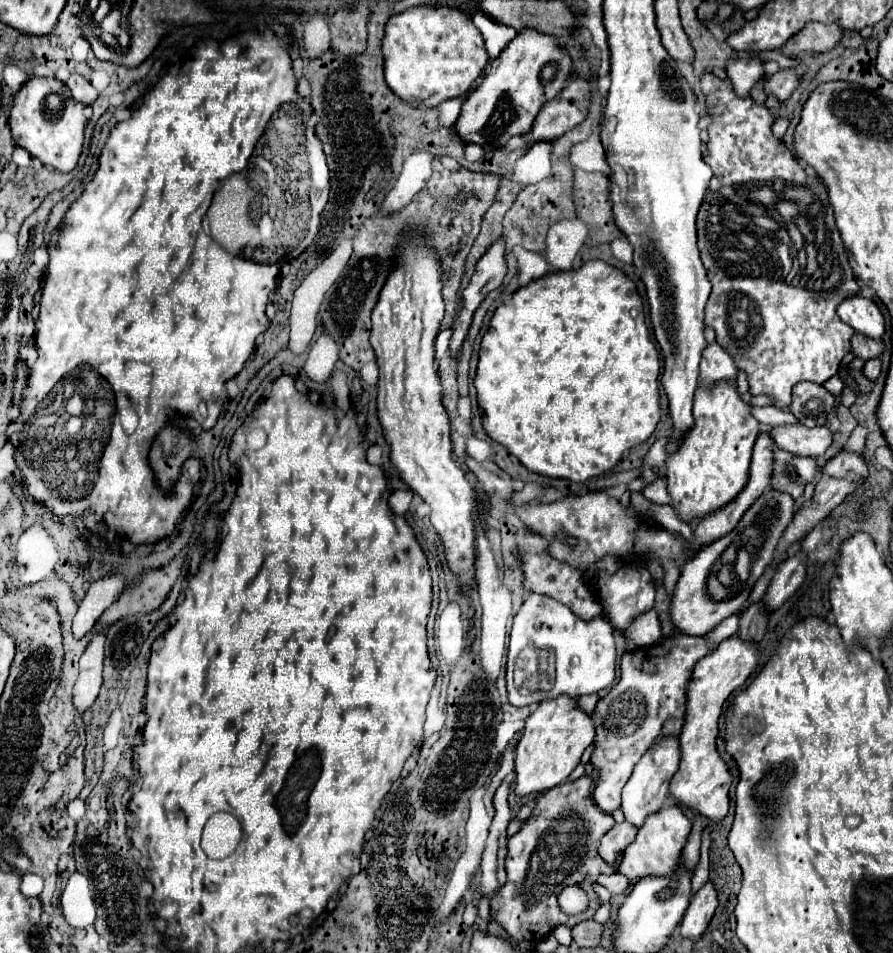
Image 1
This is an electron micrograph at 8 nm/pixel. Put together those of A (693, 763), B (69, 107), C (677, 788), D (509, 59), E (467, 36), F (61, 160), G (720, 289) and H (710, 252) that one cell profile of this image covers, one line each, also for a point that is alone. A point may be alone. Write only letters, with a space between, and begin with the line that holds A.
A C
B F
D
E
G H

